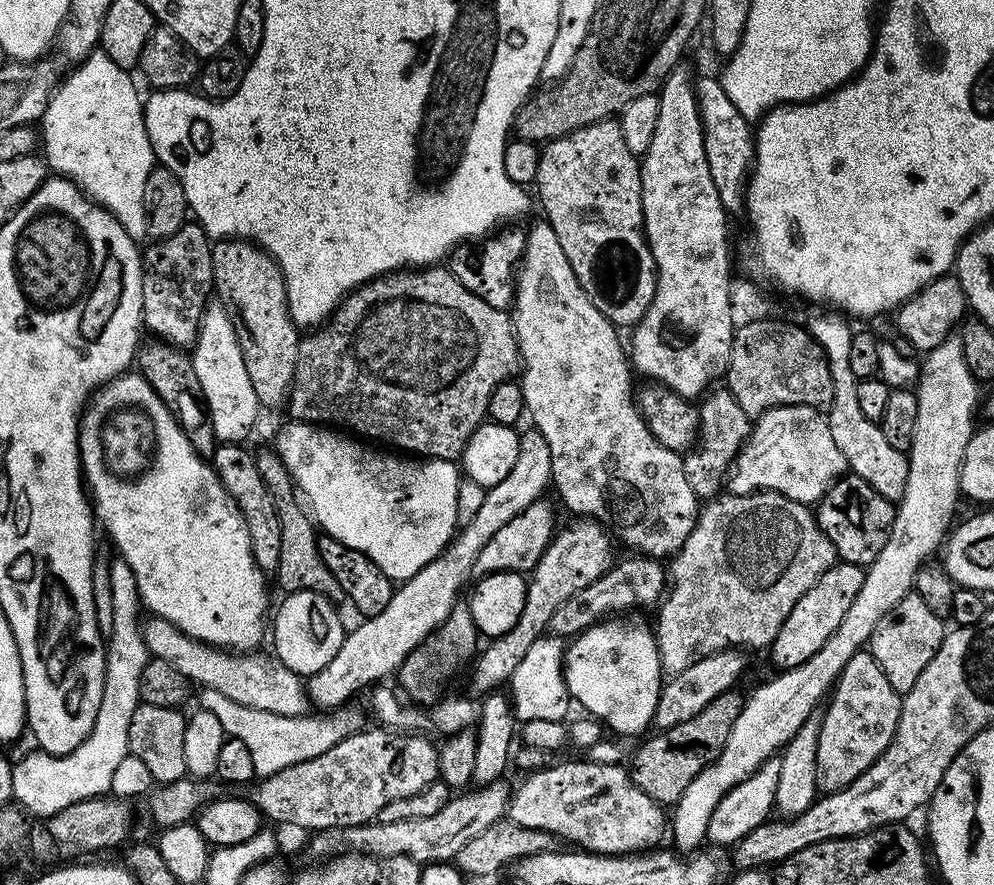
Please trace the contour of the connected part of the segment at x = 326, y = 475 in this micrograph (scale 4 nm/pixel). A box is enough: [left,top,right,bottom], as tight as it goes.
[274,422,462,582]

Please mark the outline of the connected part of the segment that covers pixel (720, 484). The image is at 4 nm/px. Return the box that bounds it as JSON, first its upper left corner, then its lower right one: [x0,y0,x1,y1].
[683,386,753,502]

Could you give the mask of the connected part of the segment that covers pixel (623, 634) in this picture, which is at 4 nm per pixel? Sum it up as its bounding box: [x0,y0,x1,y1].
[564,614,662,737]

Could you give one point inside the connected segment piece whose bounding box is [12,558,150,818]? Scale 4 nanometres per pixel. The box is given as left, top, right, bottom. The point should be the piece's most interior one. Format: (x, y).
(43, 784)

